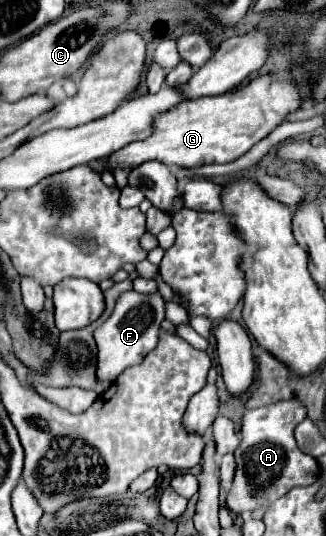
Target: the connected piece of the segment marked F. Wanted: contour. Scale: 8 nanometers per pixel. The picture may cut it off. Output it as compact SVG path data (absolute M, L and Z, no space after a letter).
M127 291L119 297L113 315L95 331L97 341L97 377L99 381L115 381L127 367L139 365L143 357L155 349L161 321L165 319L165 301L159 293L141 295Z

